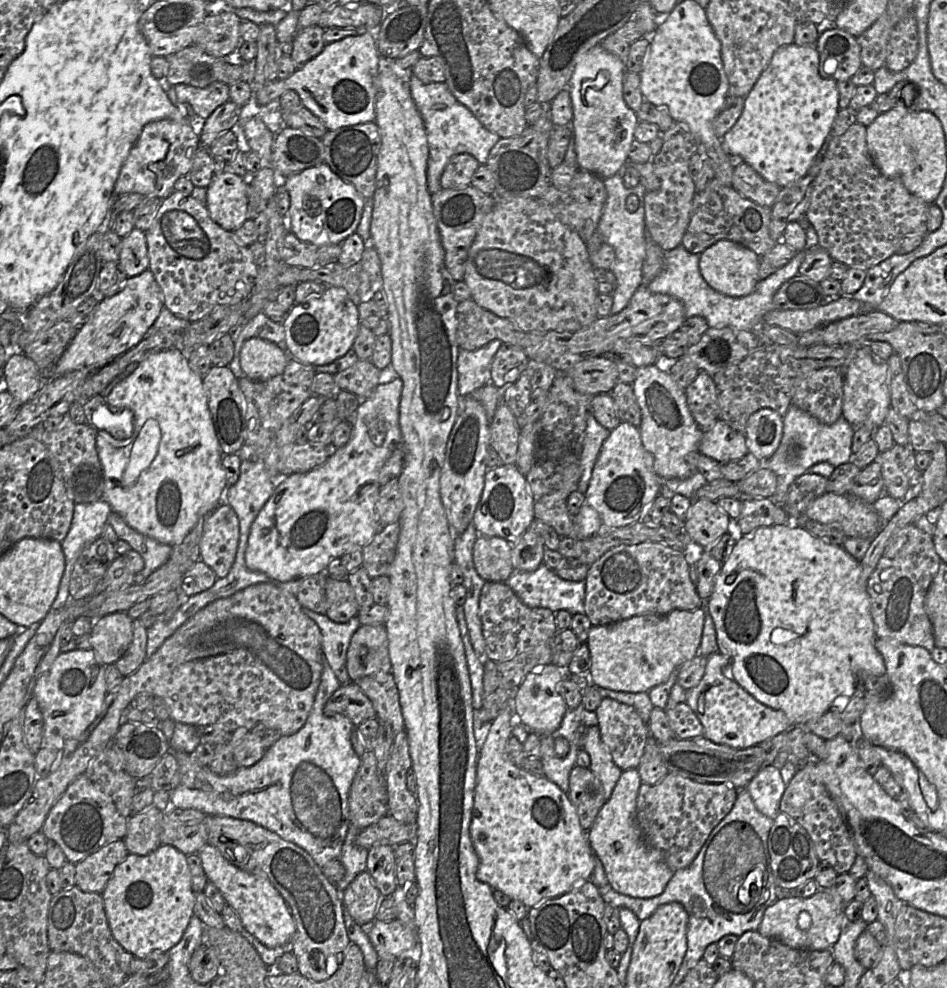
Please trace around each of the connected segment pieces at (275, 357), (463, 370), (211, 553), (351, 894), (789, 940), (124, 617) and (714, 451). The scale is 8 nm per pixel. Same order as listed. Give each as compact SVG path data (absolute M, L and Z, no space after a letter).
M257 337L246 340L240 352L240 366L246 377L264 381L284 372L290 355L276 344Z
M496 339L475 351L460 348L457 359L458 392L462 399L491 383L492 360L503 344Z
M221 503L205 517L200 560L209 566L218 578L223 578L234 563L238 543L238 516L230 505Z
M364 870L341 892L341 898L353 920L366 928L375 920L383 896L370 874Z
M819 889L808 898L777 899L764 912L757 931L794 949L822 951L831 949L838 941L845 923L844 909L838 900L828 890Z
M114 612L94 620L90 631L91 649L100 664L114 664L133 638L133 620L126 612Z
M718 419L714 426L703 432L699 452L720 464L743 458L748 450L745 435Z

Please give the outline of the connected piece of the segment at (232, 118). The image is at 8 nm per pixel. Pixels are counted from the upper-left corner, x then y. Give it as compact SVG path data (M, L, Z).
M230 100L216 108L202 125L200 147L209 149L221 134L231 130L240 118L241 108Z

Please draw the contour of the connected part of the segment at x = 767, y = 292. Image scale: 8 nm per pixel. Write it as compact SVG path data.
M682 245L665 251L663 268L660 273L648 285L652 293L671 295L679 299L684 306L684 317L703 317L709 327L732 327L738 330L755 332L759 335L759 327L763 323L764 315L773 308L773 297L780 286L789 279L798 275L799 267L805 257L805 251L796 255L784 266L774 273L760 280L755 289L748 295L731 297L717 292L702 277L699 270L699 255L687 251Z

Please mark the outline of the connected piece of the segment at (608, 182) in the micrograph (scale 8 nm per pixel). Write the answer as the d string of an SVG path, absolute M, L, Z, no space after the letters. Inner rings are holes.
M625 167L618 174L603 179L607 191L607 200L597 228L603 243L609 244L615 252L615 259L610 266L610 271L616 278L615 288L612 293L612 315L620 313L628 305L638 287L641 286L647 246L649 242L653 243L648 236L645 225L644 197L646 188L641 183L636 187L626 188L622 178L624 172ZM630 195L639 198L639 207L634 212L626 209L626 199Z

